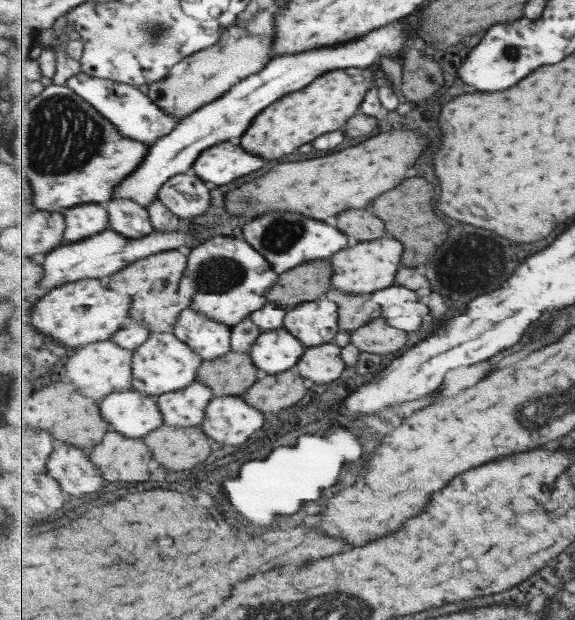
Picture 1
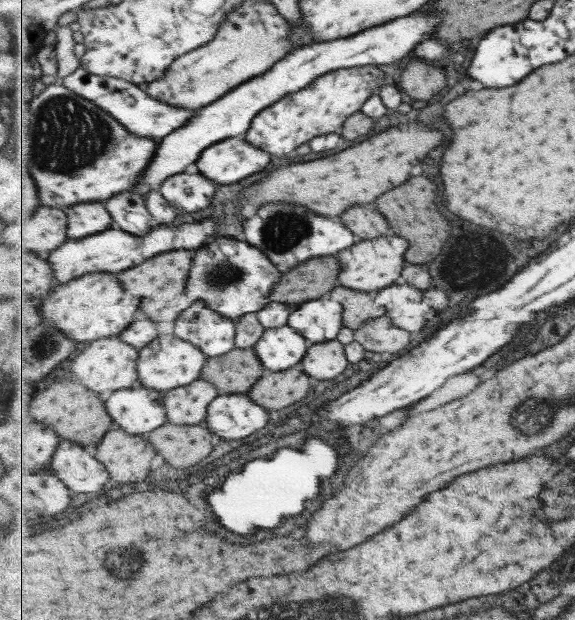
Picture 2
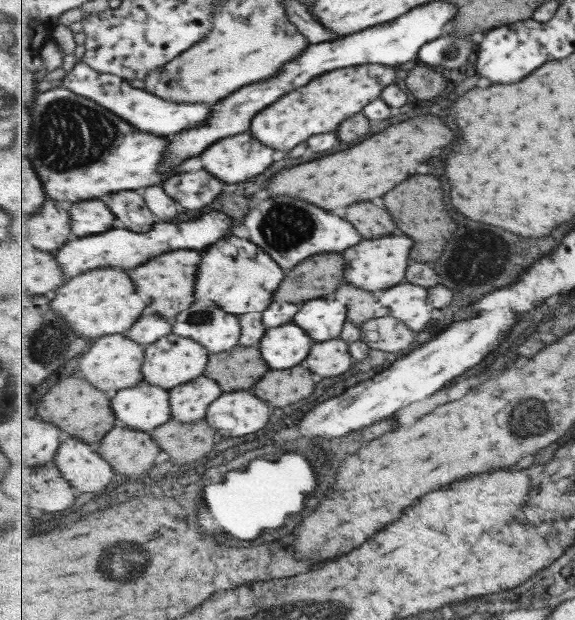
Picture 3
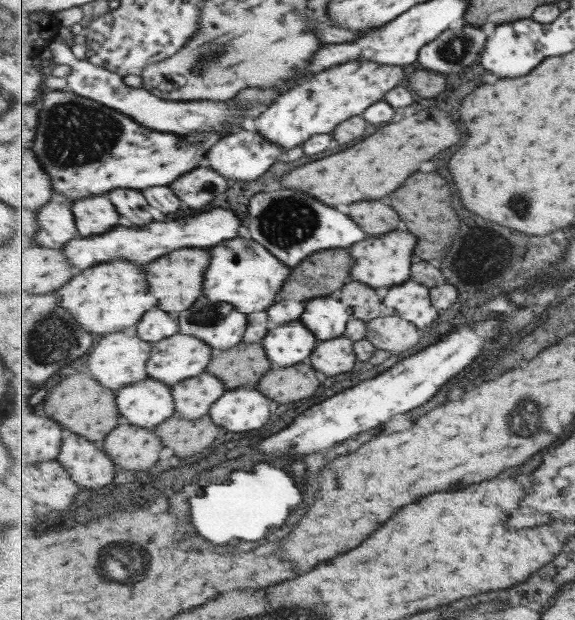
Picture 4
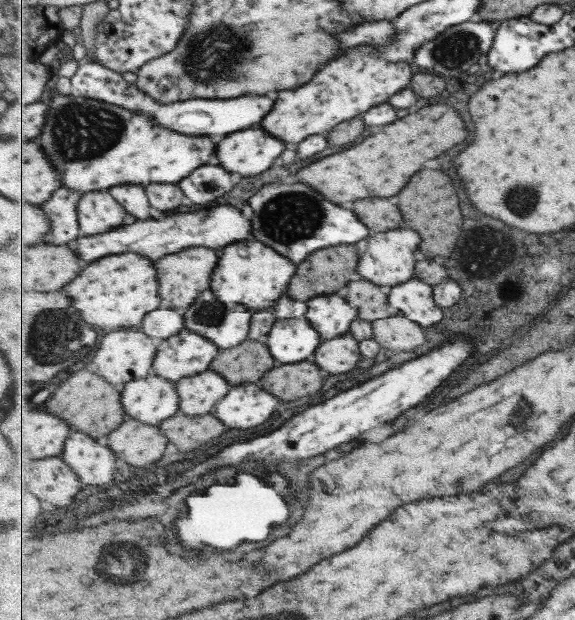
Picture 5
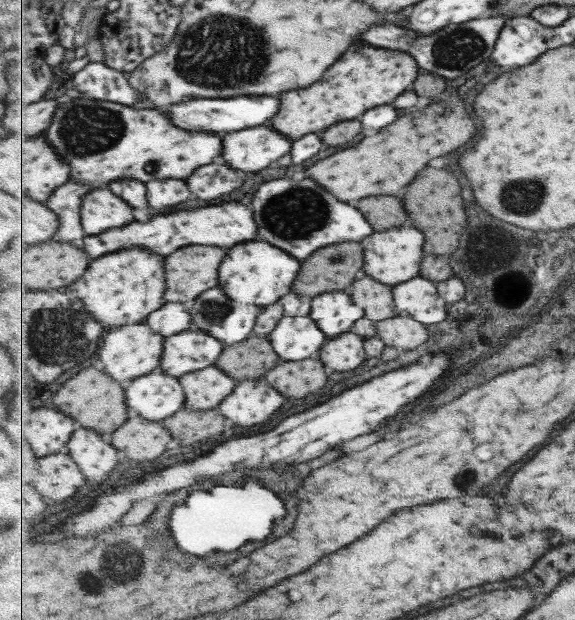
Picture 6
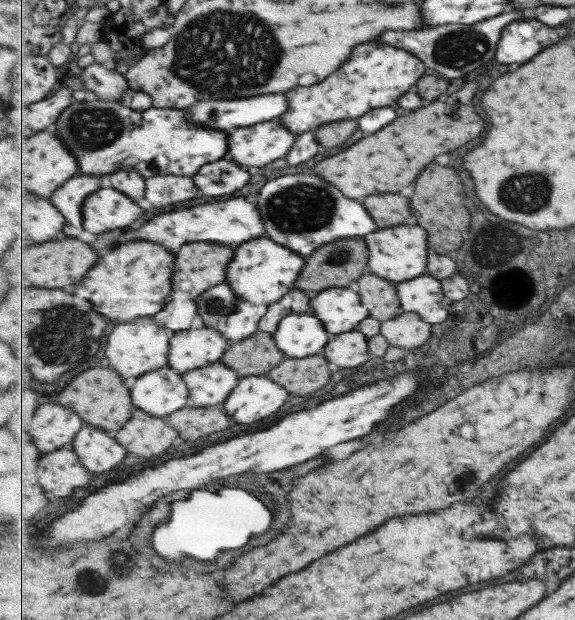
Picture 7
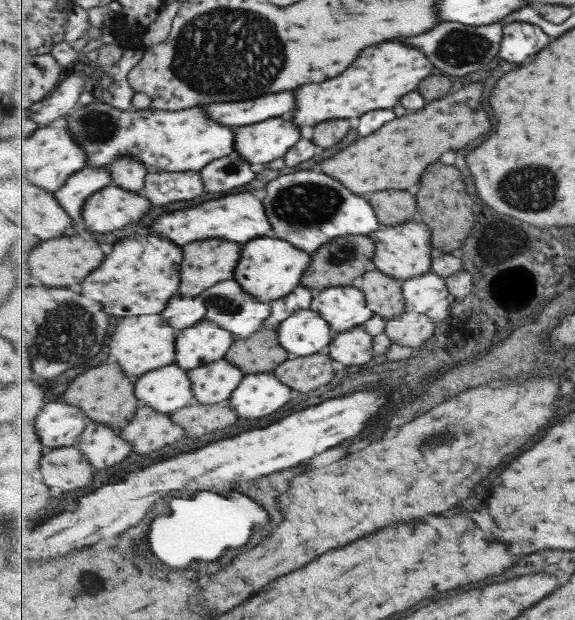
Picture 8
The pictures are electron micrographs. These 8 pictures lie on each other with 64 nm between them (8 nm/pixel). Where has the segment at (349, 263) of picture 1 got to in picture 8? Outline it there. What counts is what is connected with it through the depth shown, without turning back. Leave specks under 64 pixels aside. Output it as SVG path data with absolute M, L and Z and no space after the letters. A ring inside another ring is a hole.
M420 219L407 221L397 226L383 226L382 229L370 233L377 242L377 254L374 263L378 270L401 281L427 274L434 264L433 234L430 225Z

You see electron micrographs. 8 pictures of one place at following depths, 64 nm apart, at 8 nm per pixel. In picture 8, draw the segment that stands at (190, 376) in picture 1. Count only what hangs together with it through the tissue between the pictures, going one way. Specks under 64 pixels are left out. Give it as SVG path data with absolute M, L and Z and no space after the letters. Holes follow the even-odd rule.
M203 319L195 327L178 331L175 363L189 372L225 359L237 338L217 322Z

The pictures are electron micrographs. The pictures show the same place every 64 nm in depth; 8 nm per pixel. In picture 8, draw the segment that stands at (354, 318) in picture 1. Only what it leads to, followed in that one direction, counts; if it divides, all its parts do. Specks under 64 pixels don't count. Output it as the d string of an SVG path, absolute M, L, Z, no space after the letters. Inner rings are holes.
M381 270L364 274L360 289L366 294L366 301L375 315L392 319L407 311L402 281Z

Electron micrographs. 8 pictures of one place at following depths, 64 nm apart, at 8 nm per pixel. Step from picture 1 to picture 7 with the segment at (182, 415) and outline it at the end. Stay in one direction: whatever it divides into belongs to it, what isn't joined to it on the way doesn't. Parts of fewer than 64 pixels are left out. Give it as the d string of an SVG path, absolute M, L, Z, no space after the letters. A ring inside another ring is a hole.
M217 362L203 369L185 373L193 407L203 408L224 403L240 384L239 372Z

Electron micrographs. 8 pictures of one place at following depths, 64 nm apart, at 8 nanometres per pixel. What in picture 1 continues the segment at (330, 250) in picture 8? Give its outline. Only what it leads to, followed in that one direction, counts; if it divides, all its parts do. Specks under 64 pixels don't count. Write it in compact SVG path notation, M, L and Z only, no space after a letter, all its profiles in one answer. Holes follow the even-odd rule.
M317 259L303 263L301 266L280 275L277 284L269 294L270 302L290 311L304 302L315 301L321 294L327 292L329 286L333 286L333 276L334 265L330 259Z

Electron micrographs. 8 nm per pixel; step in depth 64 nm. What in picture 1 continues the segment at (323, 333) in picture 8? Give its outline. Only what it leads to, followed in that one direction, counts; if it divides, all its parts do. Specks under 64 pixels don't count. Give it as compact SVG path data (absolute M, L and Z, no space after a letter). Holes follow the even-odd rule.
M283 326L261 333L249 353L254 356L255 364L259 366L262 375L269 375L293 368L302 361L306 348L298 335Z

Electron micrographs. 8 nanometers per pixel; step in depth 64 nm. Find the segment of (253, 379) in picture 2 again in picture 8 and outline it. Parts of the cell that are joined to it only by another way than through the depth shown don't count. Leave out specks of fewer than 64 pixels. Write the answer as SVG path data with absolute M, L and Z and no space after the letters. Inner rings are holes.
M264 327L249 339L237 339L226 358L249 375L273 372L292 356L278 341L277 329Z

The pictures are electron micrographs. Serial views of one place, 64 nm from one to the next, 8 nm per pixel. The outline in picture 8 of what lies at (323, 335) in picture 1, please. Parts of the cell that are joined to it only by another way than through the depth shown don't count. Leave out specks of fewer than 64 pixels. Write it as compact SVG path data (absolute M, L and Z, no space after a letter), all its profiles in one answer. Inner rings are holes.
M352 285L333 286L323 289L316 294L313 299L311 309L319 311L323 318L330 322L330 327L335 333L343 333L353 330L365 324L375 316L374 310L371 310L366 301L366 294L360 289Z

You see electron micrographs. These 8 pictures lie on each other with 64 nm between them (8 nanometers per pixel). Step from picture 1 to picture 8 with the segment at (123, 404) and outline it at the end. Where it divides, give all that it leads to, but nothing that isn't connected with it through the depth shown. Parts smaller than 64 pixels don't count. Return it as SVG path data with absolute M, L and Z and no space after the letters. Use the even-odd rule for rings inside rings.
M177 363L142 374L135 383L135 394L157 412L172 414L194 400L194 383Z

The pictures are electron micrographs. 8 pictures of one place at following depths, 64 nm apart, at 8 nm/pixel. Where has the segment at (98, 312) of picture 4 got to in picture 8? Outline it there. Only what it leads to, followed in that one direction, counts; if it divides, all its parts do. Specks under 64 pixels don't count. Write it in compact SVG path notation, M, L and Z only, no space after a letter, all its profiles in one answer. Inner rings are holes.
M150 234L127 238L119 242L113 252L107 256L103 266L91 272L81 282L81 296L95 300L103 305L103 310L111 316L143 316L162 314L169 301L178 295L182 284L182 264L185 262L185 250L176 242L162 238L162 235Z

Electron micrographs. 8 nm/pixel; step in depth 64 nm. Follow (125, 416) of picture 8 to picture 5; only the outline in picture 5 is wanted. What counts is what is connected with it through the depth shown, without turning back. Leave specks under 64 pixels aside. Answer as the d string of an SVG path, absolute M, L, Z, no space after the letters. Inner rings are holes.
M79 370L77 374L73 373L69 380L65 380L59 386L59 394L55 390L47 406L45 406L45 400L41 400L41 405L59 418L65 418L74 430L83 431L95 439L108 436L121 427L126 413L122 403L122 393L94 370L91 372Z

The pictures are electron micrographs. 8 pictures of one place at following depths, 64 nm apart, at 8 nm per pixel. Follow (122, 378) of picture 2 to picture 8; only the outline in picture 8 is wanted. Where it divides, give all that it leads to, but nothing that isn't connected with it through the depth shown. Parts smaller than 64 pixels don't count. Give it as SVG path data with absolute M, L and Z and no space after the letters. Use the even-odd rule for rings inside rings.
M161 314L127 316L114 328L111 337L111 354L123 371L141 377L151 370L158 370L175 363L177 358L178 329L171 326Z

